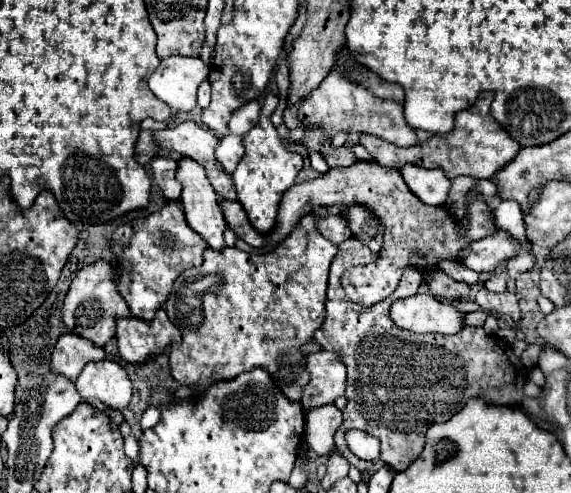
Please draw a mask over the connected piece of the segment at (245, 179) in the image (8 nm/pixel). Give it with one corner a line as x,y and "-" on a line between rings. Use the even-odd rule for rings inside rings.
268,93
264,97
264,105
262,105
262,111
260,111
262,117
260,117
258,125
254,125
254,129
250,129
246,133
246,137
242,141
244,147
246,147
246,153
244,153
242,161
238,163
236,171
232,173
236,191
238,191
238,201
246,209
250,223
262,233
268,233
272,229
272,225
276,221
280,197
286,189
290,189
294,185
296,175
302,169
302,155
290,151
282,143
282,139
278,137
278,131
274,129
274,125
270,123
270,115
274,113
278,101
280,99
274,93

